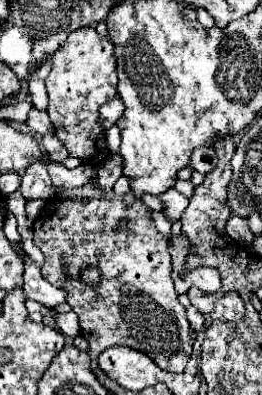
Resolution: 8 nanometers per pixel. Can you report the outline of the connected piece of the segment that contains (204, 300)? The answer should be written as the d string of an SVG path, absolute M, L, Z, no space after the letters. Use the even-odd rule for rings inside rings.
M189 289L189 299L191 299L191 305L195 305L203 315L207 315L213 311L213 305L219 299L219 293L209 295L209 293L201 293L199 289Z

